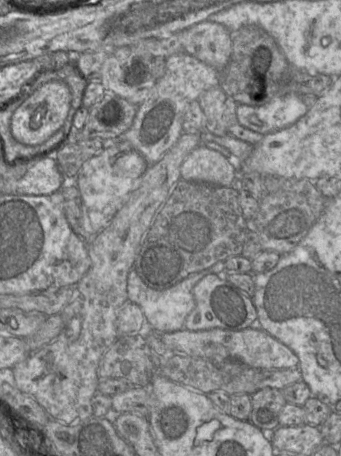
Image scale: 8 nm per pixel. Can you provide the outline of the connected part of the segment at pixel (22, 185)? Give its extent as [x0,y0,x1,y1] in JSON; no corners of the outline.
[16,158,64,196]

